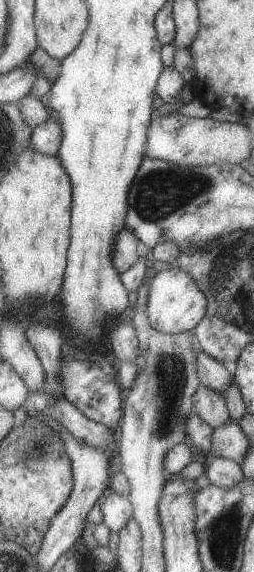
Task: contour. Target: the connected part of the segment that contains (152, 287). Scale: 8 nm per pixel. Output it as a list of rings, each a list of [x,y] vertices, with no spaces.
[[[175,265],[169,270],[157,272],[149,280],[146,314],[148,324],[164,334],[191,331],[205,315],[206,299],[195,282]]]

